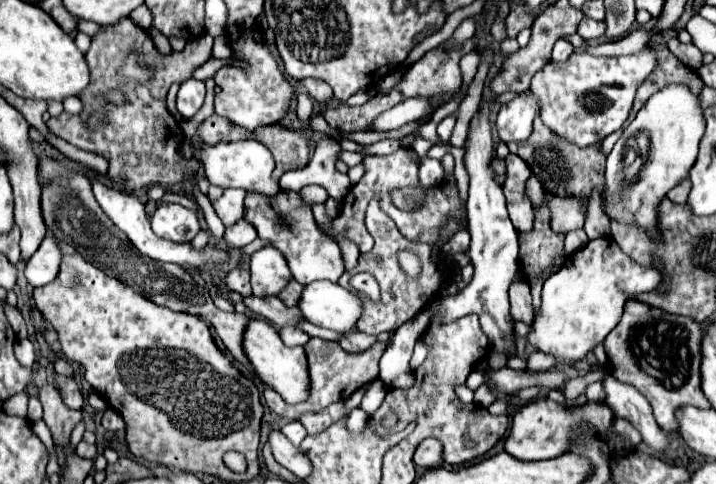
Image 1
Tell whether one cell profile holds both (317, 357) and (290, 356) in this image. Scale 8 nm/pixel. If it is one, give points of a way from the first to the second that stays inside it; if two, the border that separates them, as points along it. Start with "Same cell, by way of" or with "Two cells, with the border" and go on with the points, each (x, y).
Two cells, with the border (265, 386), (277, 391), (282, 396), (282, 399), (289, 404), (303, 403), (308, 398), (309, 373), (307, 355), (303, 346)

